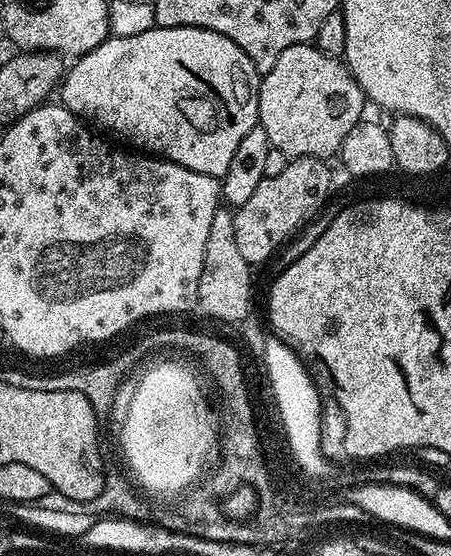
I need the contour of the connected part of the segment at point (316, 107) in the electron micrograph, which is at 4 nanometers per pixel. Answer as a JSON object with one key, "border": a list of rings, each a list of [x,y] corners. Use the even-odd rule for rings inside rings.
{"border":[[[316,44],[287,47],[283,55],[260,78],[258,91],[258,122],[267,131],[274,150],[286,153],[286,158],[336,158],[343,139],[351,132],[367,106],[365,92],[351,75],[349,66],[340,57],[319,51]]]}

